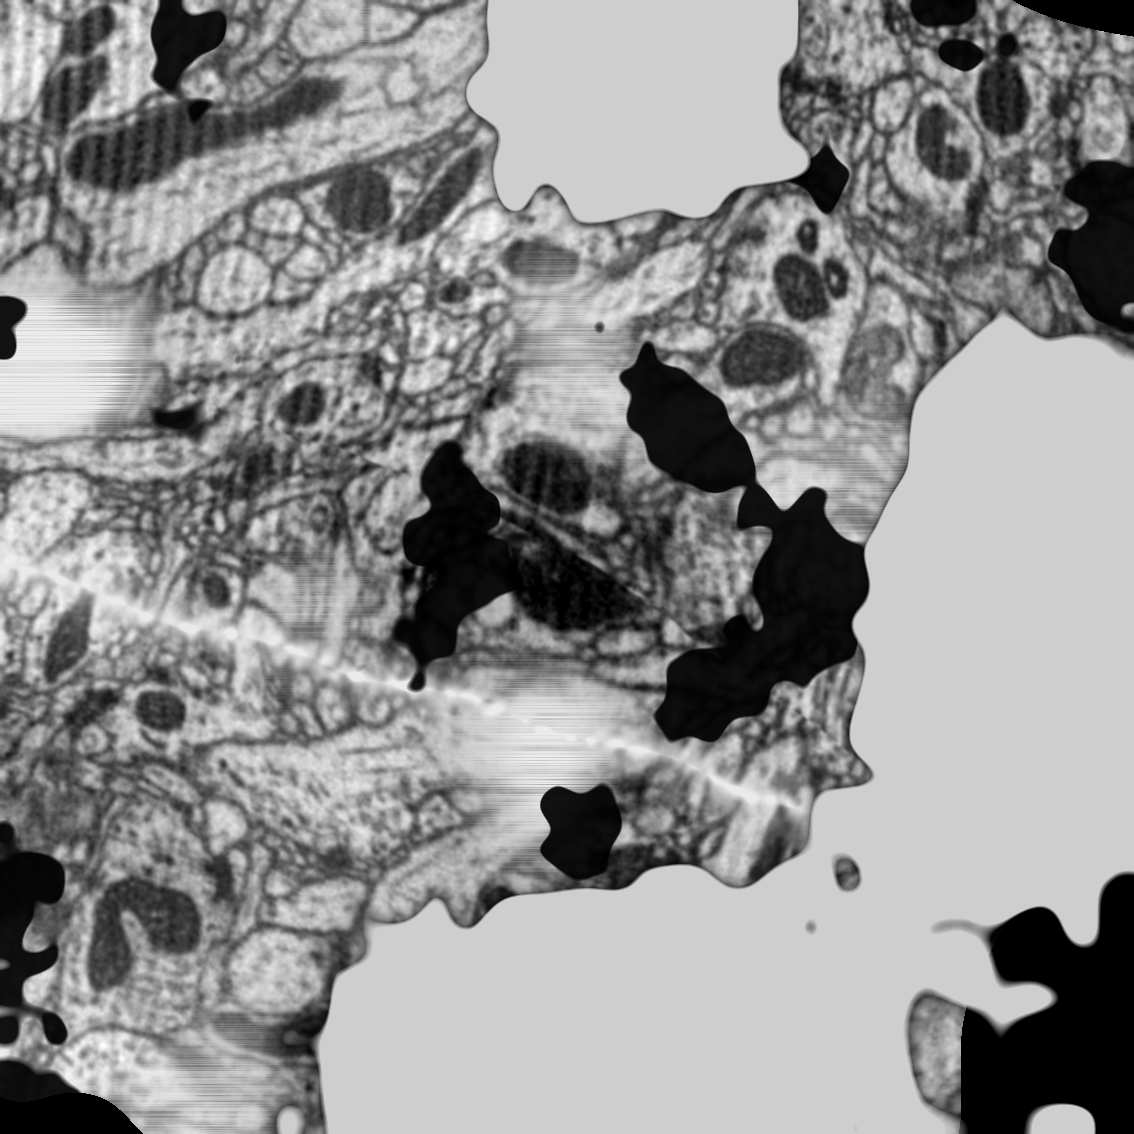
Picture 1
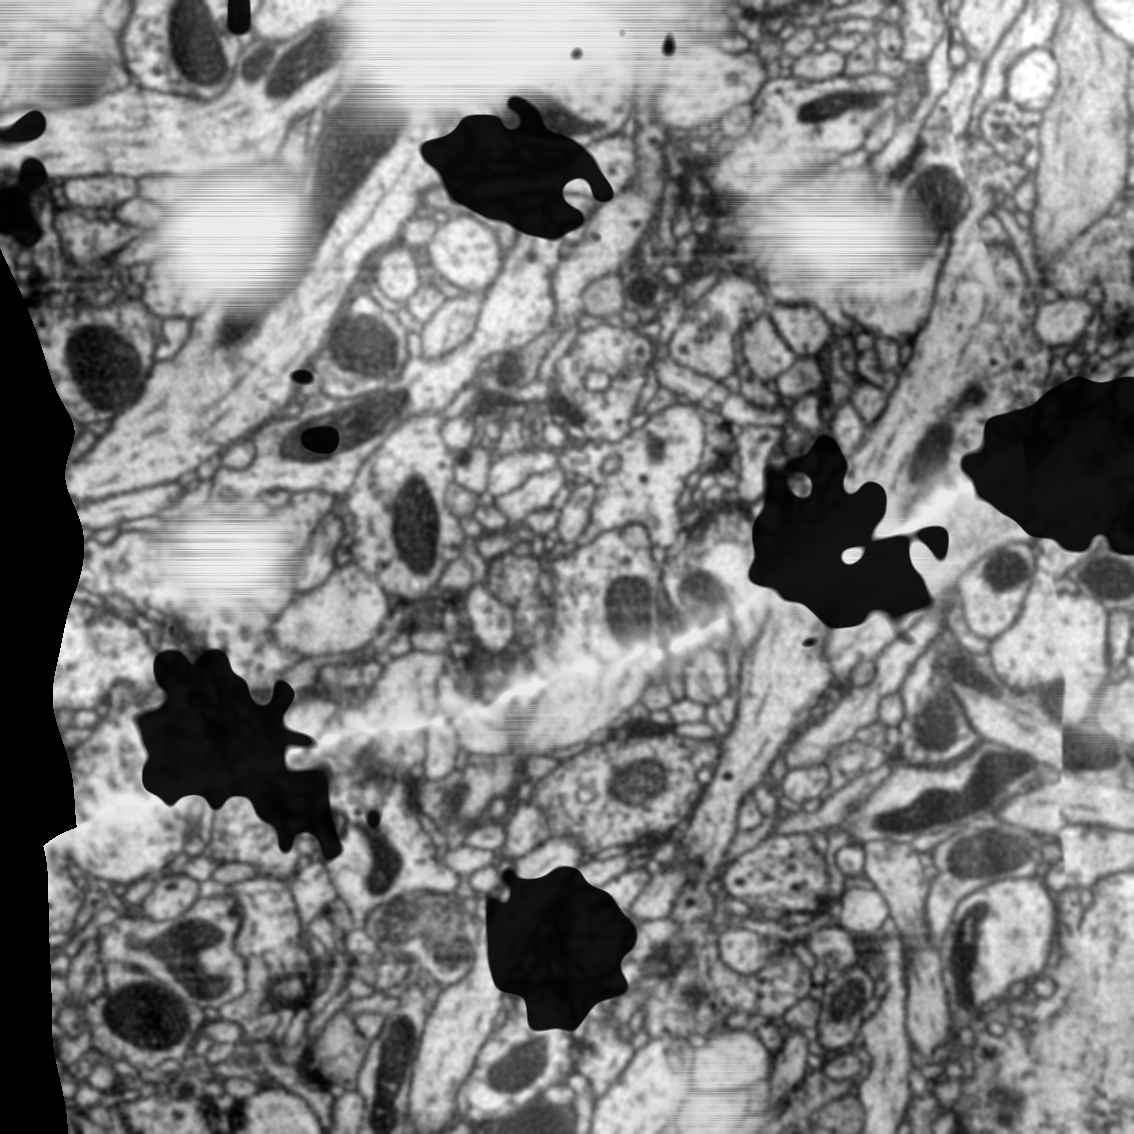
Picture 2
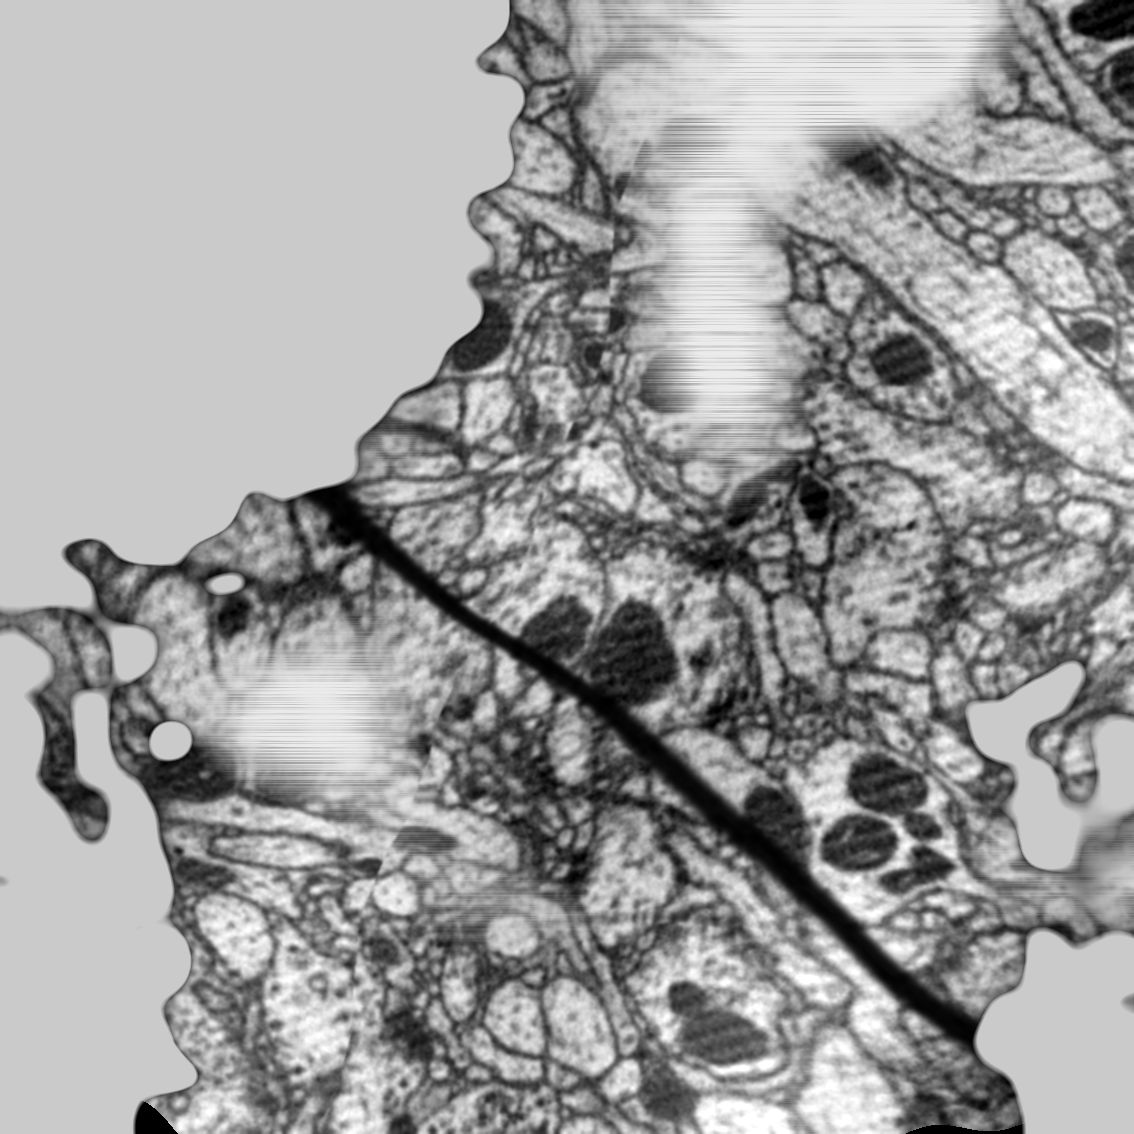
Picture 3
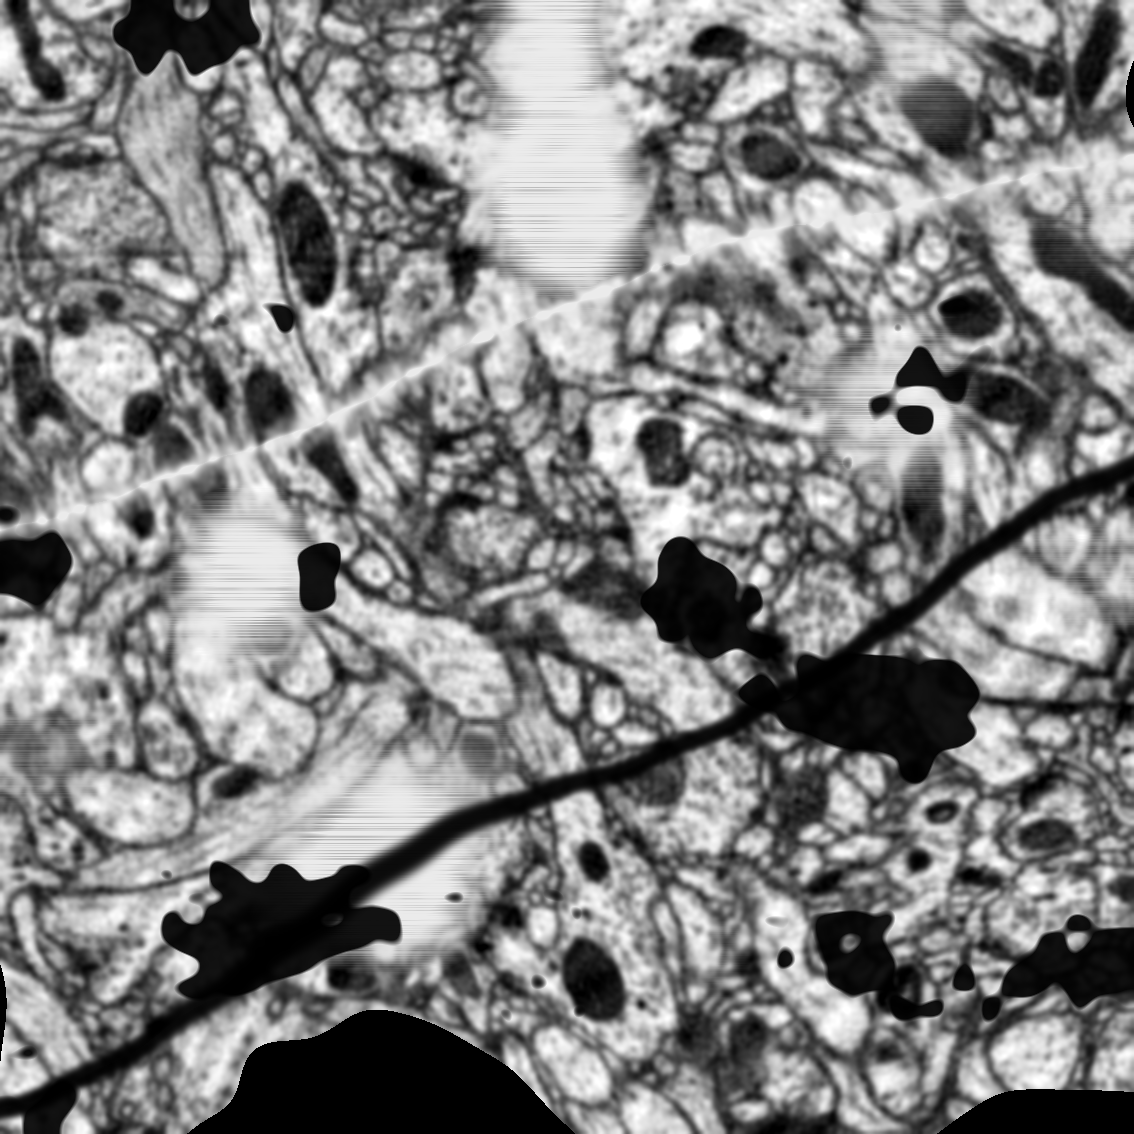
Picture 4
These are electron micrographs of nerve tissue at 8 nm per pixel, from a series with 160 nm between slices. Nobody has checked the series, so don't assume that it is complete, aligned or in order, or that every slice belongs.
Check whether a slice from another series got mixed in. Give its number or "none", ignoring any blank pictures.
none

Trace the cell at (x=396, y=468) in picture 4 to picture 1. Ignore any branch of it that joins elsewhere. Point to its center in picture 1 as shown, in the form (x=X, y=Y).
(x=324, y=698)

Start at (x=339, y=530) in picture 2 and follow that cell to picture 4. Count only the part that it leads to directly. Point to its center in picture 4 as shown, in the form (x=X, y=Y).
(x=988, y=482)

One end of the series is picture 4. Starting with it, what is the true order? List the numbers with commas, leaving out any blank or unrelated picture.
4, 2, 1, 3

